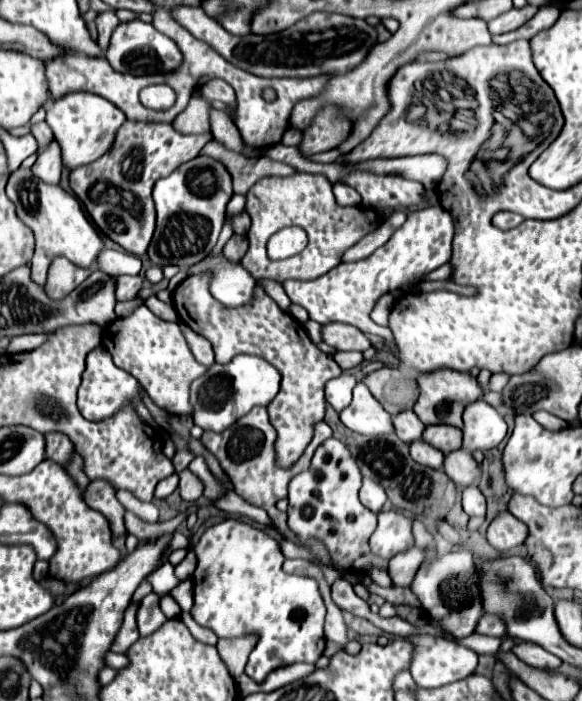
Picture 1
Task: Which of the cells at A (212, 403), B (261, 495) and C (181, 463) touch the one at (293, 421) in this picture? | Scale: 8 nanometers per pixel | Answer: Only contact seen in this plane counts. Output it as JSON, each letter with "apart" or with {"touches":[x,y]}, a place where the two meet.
{"A":{"touches":[262,359]},"B":{"touches":[276,438]},"C":"apart"}

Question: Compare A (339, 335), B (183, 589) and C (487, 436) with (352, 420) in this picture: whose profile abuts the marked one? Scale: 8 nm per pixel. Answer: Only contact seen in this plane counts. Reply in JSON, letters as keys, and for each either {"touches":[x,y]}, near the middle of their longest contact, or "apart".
{"A":"apart","B":"apart","C":"apart"}

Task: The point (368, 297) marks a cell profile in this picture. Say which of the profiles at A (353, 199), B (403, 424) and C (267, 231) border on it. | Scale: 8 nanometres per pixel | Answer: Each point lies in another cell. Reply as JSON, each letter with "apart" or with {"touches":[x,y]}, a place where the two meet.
{"A":"apart","B":"apart","C":{"touches":[314,278]}}

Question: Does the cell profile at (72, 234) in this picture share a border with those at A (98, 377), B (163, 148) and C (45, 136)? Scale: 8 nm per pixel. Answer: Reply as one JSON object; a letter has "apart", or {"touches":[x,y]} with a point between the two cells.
{"A":"apart","B":{"touches":[79,202]},"C":"apart"}

